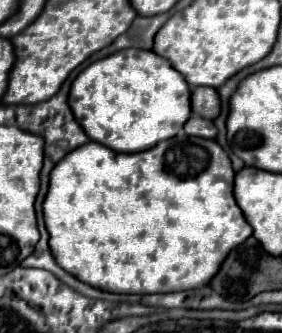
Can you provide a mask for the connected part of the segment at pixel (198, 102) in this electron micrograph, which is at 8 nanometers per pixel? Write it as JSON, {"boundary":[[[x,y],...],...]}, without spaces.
{"boundary":[[[192,88],[192,114],[214,120],[220,112],[218,92],[212,88]]]}

